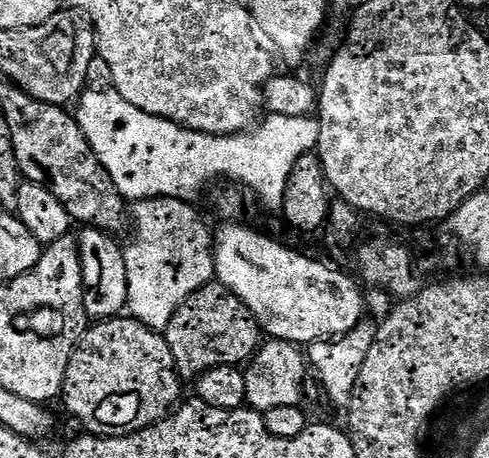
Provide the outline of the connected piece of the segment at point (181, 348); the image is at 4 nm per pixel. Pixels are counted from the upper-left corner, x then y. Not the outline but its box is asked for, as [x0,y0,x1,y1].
[164,283,264,379]

